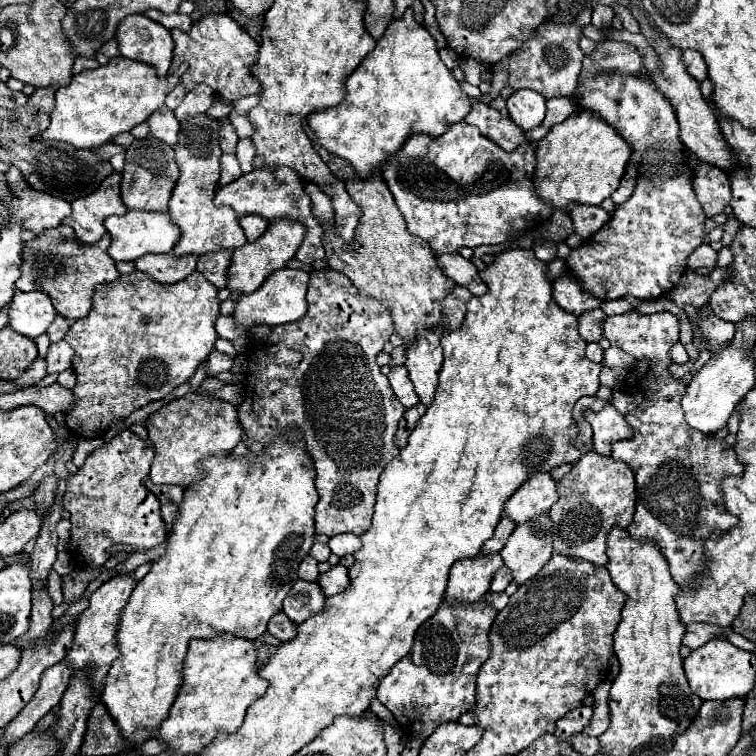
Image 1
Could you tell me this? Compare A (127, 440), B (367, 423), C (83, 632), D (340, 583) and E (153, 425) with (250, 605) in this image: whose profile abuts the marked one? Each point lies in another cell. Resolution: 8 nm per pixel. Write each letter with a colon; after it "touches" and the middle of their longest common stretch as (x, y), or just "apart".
A: touches (167, 535)
B: touches (314, 480)
C: touches (116, 637)
D: apart
E: touches (203, 468)

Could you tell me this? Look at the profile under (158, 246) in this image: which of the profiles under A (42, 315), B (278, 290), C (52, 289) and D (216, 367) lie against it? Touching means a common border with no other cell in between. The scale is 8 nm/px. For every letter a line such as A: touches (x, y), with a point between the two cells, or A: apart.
A: apart
B: apart
C: touches (109, 246)
D: apart

